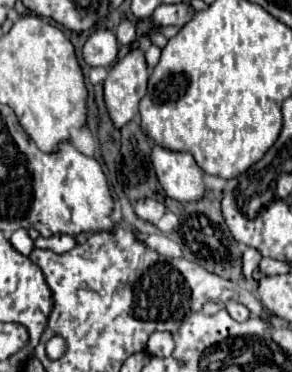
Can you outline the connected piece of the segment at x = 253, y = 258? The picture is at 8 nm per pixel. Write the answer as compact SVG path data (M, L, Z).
M250 249L250 253L244 253L244 259L242 259L242 271L244 271L246 277L252 277L252 273L258 269L260 259L262 259L260 251Z

